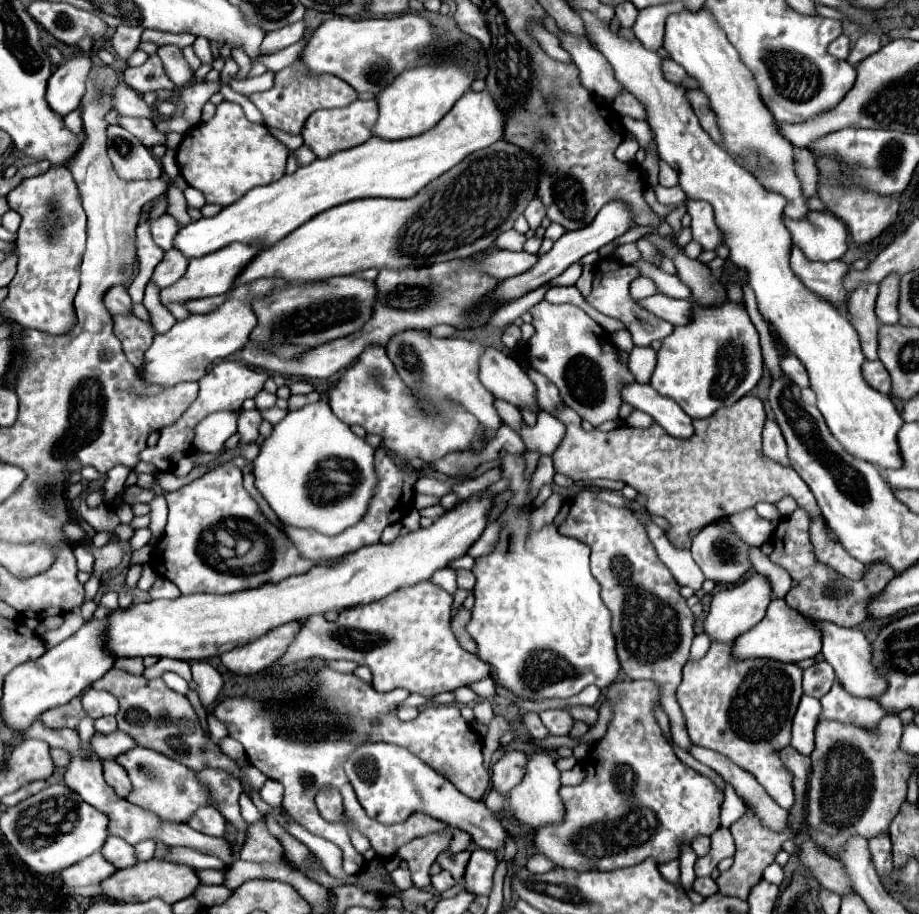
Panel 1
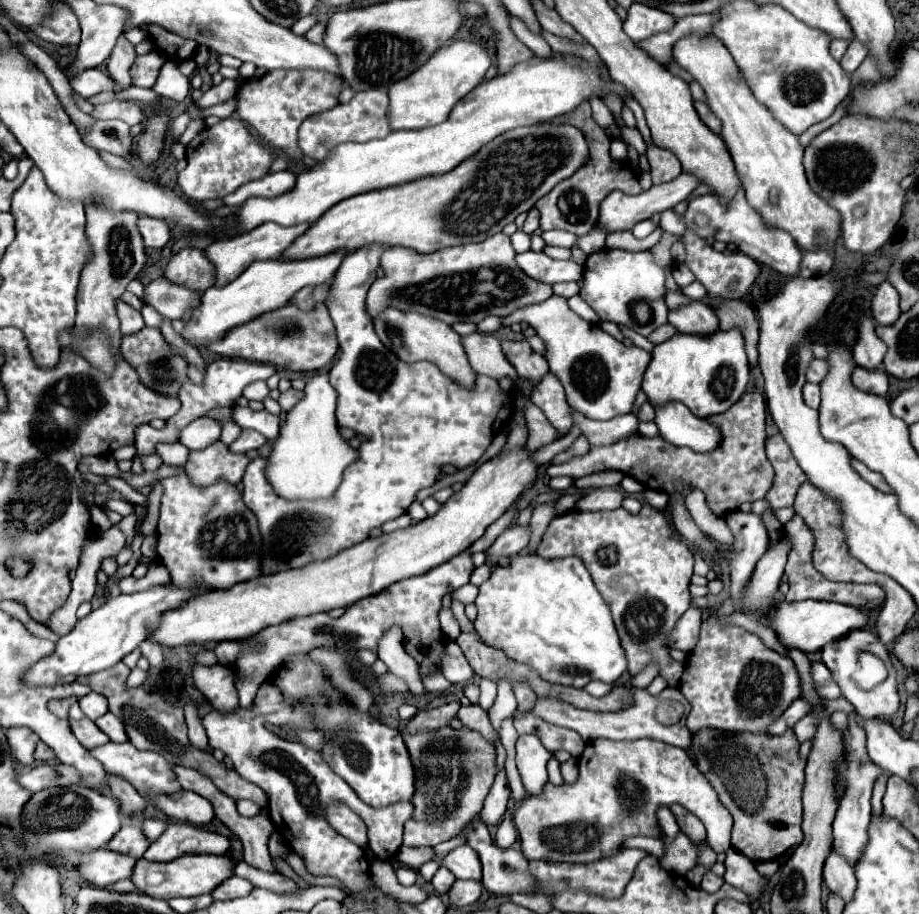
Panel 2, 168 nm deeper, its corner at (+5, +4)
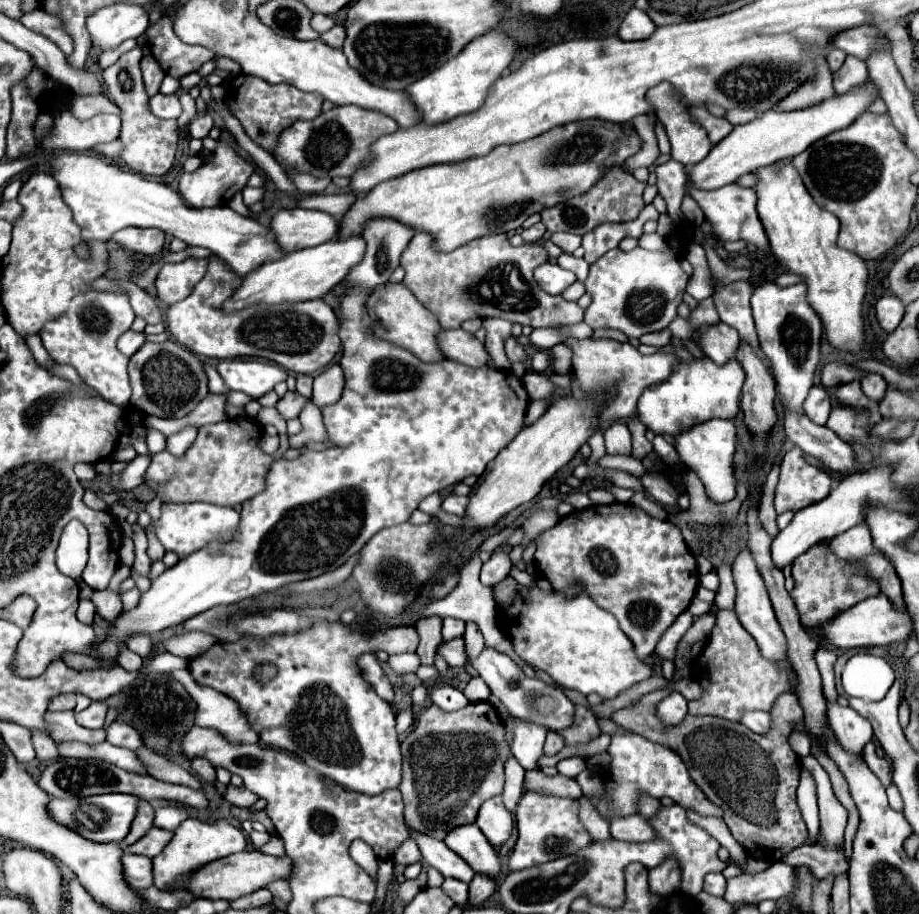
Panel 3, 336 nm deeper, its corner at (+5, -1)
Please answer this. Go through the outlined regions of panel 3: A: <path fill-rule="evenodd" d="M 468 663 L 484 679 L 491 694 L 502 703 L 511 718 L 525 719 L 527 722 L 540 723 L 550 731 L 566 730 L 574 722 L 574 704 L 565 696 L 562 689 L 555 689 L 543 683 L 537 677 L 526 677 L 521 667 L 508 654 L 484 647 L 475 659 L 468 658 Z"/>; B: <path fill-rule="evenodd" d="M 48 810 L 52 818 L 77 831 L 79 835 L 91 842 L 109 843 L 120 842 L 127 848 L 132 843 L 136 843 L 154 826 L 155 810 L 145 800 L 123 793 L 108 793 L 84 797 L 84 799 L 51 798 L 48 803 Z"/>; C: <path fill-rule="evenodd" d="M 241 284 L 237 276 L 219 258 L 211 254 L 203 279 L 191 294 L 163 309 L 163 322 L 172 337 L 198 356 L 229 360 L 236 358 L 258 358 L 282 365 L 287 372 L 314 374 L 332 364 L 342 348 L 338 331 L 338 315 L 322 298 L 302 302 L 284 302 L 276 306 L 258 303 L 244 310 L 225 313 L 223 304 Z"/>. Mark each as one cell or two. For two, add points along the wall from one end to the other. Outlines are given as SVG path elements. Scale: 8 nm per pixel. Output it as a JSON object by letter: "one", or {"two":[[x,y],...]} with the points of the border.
{"A":"one","B":{"two":[[141,800],[135,810],[130,828],[121,842]]},"C":"one"}

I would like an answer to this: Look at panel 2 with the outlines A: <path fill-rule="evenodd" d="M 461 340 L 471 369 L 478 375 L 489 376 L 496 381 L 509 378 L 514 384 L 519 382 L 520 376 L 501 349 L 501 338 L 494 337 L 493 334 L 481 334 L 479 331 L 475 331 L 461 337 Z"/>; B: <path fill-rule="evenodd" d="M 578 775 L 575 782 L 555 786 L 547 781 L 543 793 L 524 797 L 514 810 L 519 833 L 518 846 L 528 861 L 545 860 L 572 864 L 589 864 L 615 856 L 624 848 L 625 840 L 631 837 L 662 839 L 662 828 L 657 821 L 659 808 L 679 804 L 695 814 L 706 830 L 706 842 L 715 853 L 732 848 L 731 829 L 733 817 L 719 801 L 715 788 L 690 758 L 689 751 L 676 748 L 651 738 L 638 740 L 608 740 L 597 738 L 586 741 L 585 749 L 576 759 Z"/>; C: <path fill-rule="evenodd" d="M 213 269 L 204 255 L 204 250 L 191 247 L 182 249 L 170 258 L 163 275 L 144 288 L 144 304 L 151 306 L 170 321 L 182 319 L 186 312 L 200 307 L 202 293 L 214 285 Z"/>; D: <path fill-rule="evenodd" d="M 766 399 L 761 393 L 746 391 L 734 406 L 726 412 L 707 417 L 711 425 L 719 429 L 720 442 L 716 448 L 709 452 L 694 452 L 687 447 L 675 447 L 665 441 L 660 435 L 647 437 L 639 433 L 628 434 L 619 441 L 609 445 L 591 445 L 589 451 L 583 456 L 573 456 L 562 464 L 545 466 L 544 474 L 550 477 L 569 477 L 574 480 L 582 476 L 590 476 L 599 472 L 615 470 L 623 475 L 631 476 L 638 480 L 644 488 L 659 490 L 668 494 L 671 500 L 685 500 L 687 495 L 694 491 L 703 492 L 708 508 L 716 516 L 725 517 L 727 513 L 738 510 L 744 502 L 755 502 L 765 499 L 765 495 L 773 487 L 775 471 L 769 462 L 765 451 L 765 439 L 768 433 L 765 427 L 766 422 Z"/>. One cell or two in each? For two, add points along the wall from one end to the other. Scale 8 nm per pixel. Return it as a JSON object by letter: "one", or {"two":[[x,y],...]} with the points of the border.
{"A":"one","B":"one","C":{"two":[[163,275],[177,283],[202,292]]},"D":"one"}

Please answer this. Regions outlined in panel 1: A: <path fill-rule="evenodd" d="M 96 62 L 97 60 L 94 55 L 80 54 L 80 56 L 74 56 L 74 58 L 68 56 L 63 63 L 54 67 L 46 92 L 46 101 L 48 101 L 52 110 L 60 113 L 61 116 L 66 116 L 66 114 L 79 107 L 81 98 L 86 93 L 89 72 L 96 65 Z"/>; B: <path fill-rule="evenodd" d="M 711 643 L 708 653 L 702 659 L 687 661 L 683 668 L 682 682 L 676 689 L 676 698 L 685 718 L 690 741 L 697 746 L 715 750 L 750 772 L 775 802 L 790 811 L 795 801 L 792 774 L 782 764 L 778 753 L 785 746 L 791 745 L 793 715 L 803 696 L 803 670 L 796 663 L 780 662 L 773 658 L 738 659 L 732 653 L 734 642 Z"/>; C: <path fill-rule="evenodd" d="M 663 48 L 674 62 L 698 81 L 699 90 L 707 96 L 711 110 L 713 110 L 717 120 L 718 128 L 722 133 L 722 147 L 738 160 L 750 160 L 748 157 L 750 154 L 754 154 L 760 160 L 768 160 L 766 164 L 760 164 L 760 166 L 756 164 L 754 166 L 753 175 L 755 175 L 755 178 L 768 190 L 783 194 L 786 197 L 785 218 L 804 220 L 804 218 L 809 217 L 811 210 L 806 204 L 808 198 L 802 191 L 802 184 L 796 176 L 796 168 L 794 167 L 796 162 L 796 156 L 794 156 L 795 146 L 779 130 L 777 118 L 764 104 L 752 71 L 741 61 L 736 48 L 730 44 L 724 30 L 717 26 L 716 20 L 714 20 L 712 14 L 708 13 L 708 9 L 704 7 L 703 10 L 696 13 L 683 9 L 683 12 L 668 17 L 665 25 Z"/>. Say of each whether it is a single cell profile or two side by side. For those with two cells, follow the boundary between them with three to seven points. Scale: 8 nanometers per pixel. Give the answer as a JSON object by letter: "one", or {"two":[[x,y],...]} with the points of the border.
{"A":"one","B":"one","C":"one"}

